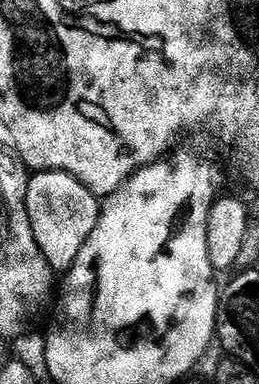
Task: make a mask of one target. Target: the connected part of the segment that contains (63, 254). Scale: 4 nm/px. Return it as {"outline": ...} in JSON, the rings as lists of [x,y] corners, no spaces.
{"outline":[[[37,172],[27,181],[22,208],[26,216],[28,212],[31,239],[34,244],[36,239],[35,247],[44,257],[44,263],[53,273],[64,274],[78,258],[86,238],[90,238],[102,204],[84,184],[66,172]]]}

